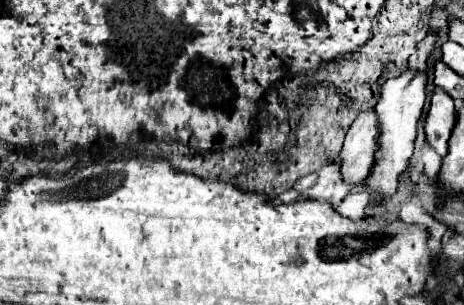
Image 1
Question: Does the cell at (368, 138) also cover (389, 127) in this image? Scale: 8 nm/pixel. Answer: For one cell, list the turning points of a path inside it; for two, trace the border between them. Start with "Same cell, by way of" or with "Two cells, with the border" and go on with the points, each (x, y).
Two cells, with the border (367, 180), (369, 178), (369, 175), (372, 173), (373, 165), (376, 163), (376, 152), (379, 145), (379, 116), (377, 115), (375, 108)

